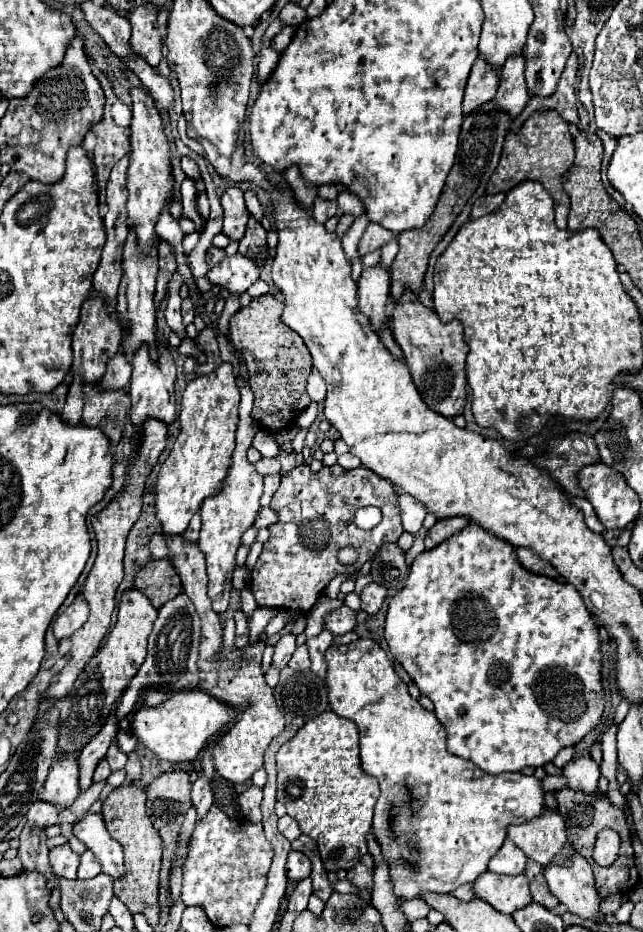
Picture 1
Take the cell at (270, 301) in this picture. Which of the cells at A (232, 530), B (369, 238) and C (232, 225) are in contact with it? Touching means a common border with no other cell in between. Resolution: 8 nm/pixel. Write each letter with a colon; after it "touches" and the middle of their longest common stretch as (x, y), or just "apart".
A: touches (252, 403)
B: apart
C: apart

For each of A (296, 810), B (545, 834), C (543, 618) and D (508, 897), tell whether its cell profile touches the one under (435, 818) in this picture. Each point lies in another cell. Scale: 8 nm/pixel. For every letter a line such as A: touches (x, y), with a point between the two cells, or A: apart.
A: touches (360, 760)
B: touches (522, 822)
C: touches (465, 757)
D: touches (479, 875)

